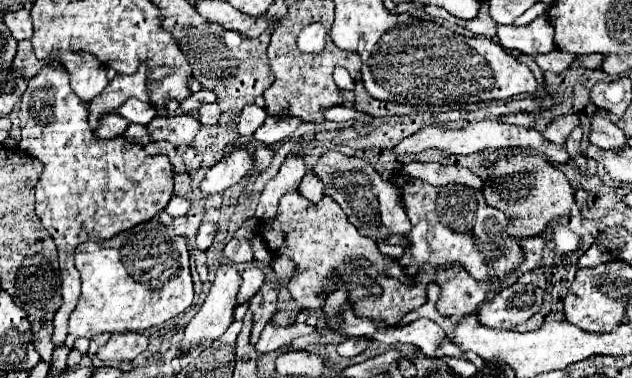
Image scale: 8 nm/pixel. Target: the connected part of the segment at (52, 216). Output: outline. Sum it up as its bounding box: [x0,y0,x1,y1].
[20,65,174,345]

